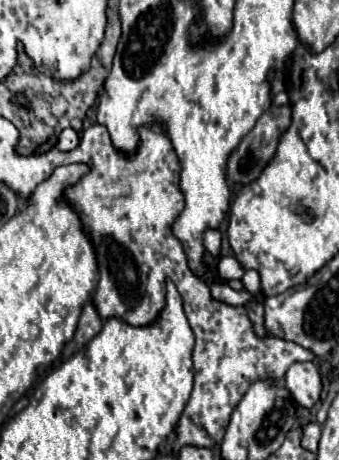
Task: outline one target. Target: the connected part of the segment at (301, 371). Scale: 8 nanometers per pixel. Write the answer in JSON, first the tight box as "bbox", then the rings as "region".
{"bbox":[286,363,322,407],"region":[[[294,363],[286,373],[286,387],[302,407],[312,407],[322,393],[322,377],[314,363]]]}

